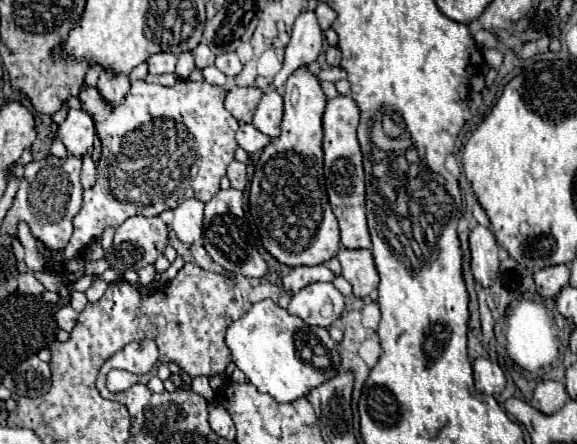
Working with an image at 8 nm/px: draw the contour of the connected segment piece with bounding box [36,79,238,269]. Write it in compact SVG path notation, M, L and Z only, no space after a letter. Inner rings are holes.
M134 81L124 101L116 107L100 101L100 91L82 83L78 99L82 109L92 117L96 133L102 141L102 157L98 161L98 177L94 187L84 189L84 203L80 213L72 219L74 233L68 245L60 253L48 253L40 241L36 247L46 255L46 261L54 269L62 269L66 261L80 255L90 241L102 237L106 227L118 227L126 217L132 215L160 215L166 209L176 209L176 205L184 199L198 199L208 203L214 193L220 191L220 179L226 175L226 167L234 161L234 151L238 147L234 133L238 129L238 121L224 107L226 89L218 85L210 85L206 81L176 81L172 87L154 85L146 81Z

